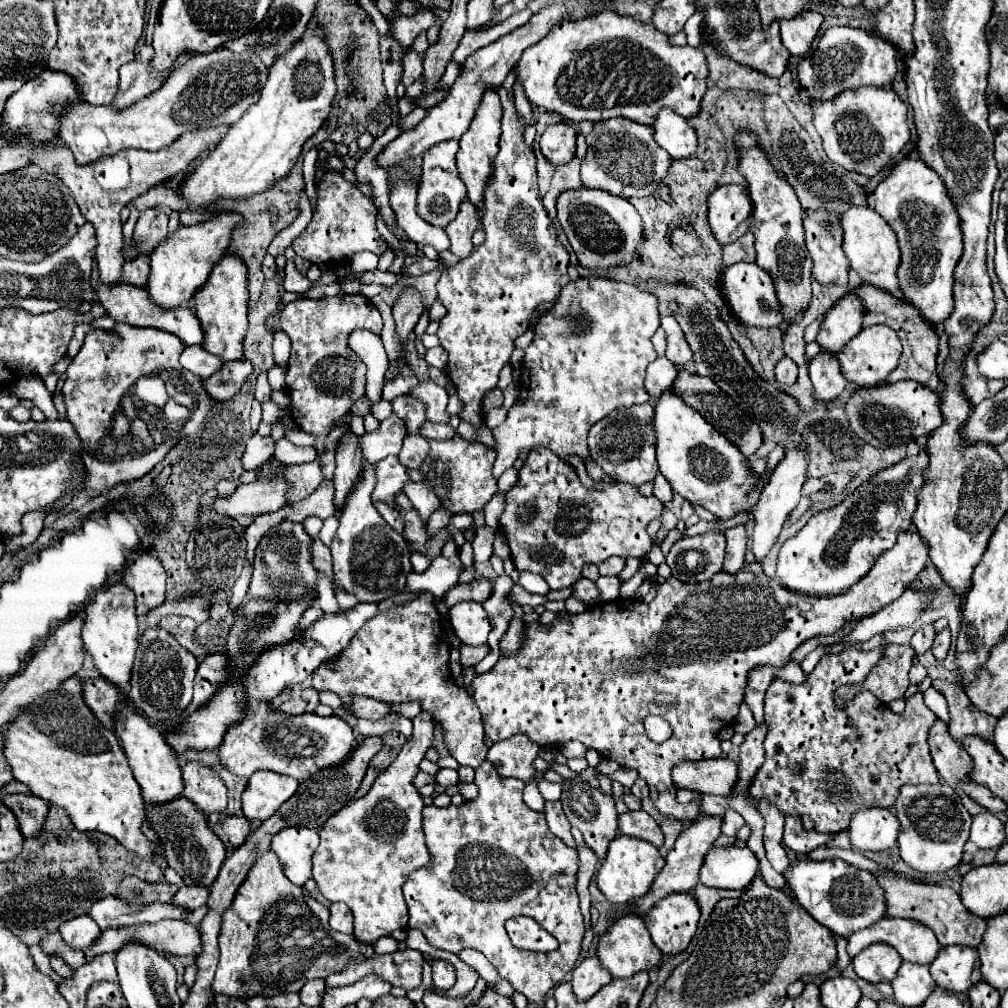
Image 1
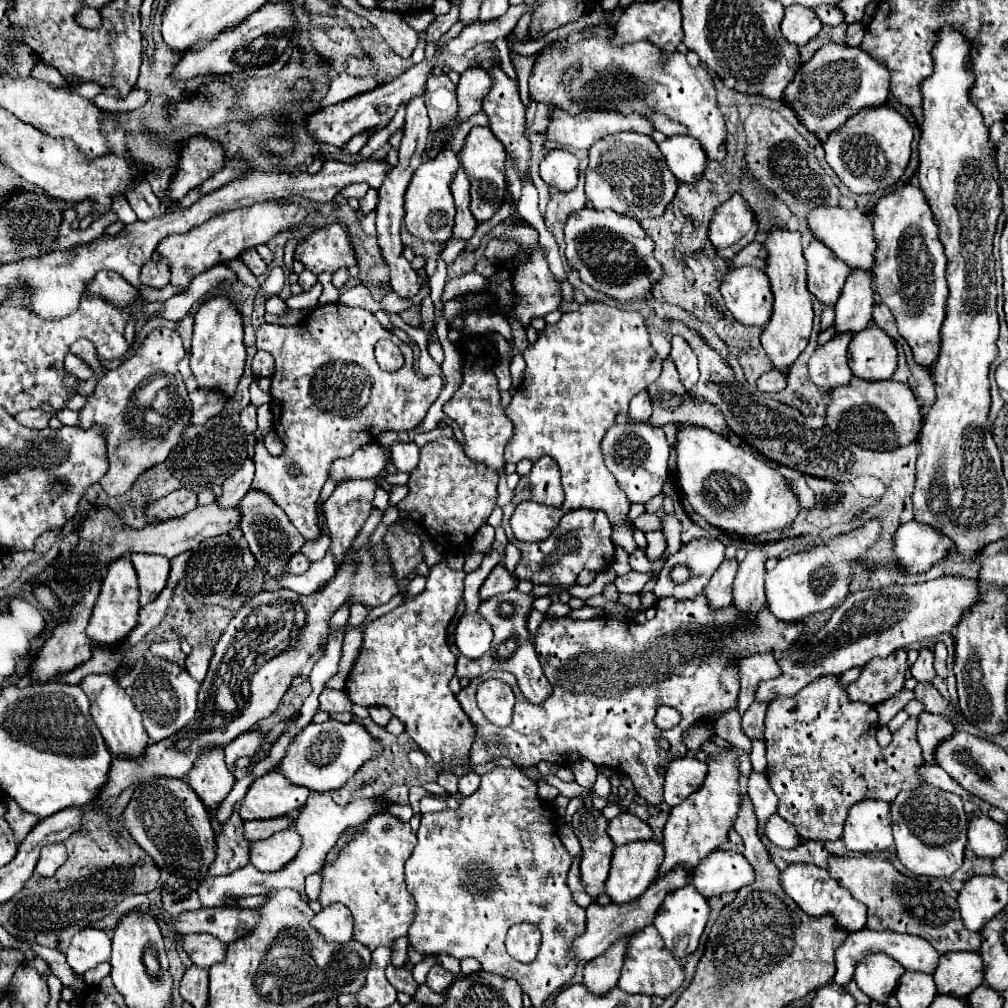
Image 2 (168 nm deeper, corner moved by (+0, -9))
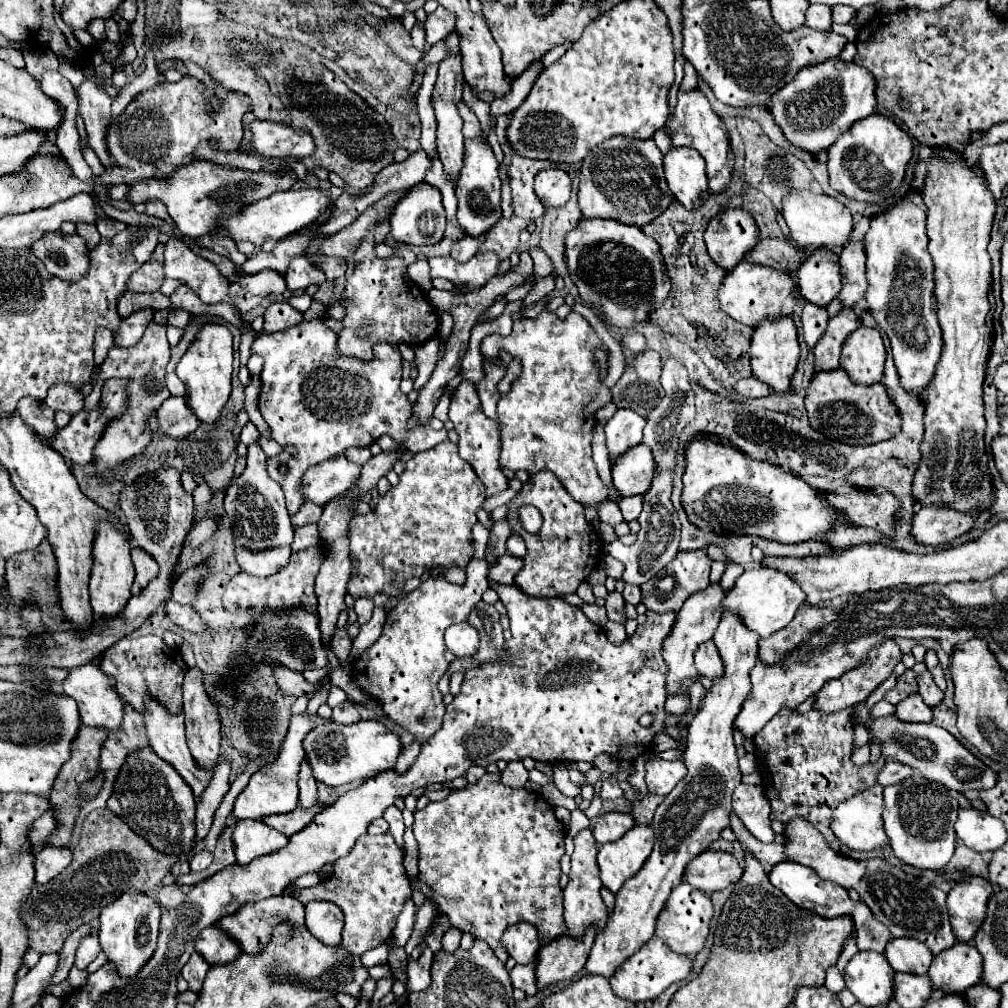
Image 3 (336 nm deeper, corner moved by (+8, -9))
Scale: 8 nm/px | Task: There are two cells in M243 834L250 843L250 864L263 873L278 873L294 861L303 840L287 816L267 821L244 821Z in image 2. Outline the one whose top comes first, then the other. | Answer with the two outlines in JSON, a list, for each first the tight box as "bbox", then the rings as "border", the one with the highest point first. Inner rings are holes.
[{"bbox":[243,816,293,844],"border":[[[287,816],[267,821],[244,821],[243,834],[246,843],[252,844],[292,826],[293,820]]]},{"bbox":[250,826,303,873],"border":[[[292,826],[280,832],[275,832],[271,837],[250,845],[250,864],[263,873],[278,873],[294,861],[297,853],[301,850],[301,845],[303,845],[303,840],[295,827]]]}]

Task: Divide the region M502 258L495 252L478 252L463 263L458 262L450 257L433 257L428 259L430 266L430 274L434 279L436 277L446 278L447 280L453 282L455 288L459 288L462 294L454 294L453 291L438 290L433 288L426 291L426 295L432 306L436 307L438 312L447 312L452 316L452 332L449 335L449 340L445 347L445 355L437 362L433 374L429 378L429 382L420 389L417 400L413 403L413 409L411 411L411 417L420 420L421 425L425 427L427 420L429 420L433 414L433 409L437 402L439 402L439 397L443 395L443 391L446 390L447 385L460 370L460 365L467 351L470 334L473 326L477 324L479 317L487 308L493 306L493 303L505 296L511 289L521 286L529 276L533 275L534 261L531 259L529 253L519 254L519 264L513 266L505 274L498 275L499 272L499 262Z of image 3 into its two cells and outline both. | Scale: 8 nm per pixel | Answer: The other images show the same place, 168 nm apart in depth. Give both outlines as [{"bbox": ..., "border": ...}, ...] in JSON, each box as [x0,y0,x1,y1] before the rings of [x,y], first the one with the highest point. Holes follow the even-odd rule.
[{"bbox":[428,251,501,293],"border":[[[489,251],[478,252],[469,261],[463,263],[450,257],[428,259],[433,279],[436,277],[446,278],[463,293],[486,286],[491,278],[498,276],[501,260],[499,255]]]},{"bbox":[411,253,535,426],"border":[[[521,253],[519,254],[519,264],[517,264],[517,266],[513,266],[513,268],[505,272],[505,274],[494,276],[494,278],[491,278],[490,281],[487,282],[486,286],[482,286],[471,292],[454,294],[453,291],[446,292],[445,290],[438,290],[437,288],[426,291],[427,298],[432,306],[436,307],[436,311],[451,314],[453,324],[452,332],[449,335],[449,340],[447,340],[445,347],[445,355],[437,362],[437,366],[435,366],[435,370],[433,370],[433,374],[431,374],[428,380],[429,382],[420,389],[417,400],[413,403],[411,417],[420,420],[420,426],[426,426],[427,420],[429,420],[433,414],[435,405],[439,402],[439,397],[443,395],[443,391],[446,390],[449,382],[457,376],[463,355],[465,355],[465,351],[467,351],[468,348],[471,331],[473,326],[477,324],[481,314],[483,314],[487,308],[493,306],[493,303],[504,297],[511,289],[521,286],[529,276],[533,275],[535,272],[533,262],[529,253]]]}]

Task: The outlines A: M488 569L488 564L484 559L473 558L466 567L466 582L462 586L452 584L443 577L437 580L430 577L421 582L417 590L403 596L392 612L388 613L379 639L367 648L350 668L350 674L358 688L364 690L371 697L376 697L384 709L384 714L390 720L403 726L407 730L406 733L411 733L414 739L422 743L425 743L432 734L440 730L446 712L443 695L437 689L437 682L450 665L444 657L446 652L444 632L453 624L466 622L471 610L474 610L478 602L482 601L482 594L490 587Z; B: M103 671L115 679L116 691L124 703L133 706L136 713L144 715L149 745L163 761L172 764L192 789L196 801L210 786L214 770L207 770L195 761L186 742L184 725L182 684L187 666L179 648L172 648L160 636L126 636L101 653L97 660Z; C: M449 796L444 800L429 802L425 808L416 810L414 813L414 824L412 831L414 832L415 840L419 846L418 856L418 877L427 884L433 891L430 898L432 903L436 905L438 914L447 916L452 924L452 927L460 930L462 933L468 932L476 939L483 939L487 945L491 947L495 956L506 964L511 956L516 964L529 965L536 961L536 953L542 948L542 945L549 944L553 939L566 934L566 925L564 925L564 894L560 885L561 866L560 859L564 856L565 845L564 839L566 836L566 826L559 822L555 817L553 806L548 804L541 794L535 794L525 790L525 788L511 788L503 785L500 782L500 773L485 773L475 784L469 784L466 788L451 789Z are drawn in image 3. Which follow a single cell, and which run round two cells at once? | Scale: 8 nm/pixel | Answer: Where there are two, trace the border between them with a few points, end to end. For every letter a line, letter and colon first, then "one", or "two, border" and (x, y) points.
A: one
B: two, border (181, 713), (170, 713), (156, 700), (148, 698), (145, 701), (144, 714)
C: two, border (542, 944), (532, 923), (514, 923), (501, 936), (501, 942), (510, 955)

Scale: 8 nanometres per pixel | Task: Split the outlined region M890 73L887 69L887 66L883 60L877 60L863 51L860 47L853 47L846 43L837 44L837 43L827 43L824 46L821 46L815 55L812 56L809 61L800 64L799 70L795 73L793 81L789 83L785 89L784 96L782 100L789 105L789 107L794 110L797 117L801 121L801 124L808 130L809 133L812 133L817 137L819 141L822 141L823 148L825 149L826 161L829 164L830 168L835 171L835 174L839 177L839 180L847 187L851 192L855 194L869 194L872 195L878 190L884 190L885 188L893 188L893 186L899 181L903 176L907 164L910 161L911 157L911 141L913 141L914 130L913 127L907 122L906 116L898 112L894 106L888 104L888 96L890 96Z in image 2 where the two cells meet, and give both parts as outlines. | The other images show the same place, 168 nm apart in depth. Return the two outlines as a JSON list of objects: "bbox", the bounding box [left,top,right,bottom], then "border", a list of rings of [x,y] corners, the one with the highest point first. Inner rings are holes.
[{"bbox":[782,43,890,141],"border":[[[827,43],[809,61],[800,64],[782,100],[794,110],[809,133],[819,141],[825,141],[827,135],[843,125],[852,114],[888,103],[890,95],[890,73],[883,60],[873,58],[860,47]]]},{"bbox":[822,103,914,195],"border":[[[888,103],[863,108],[822,141],[827,164],[855,194],[872,195],[878,190],[893,188],[903,176],[911,157],[914,130],[907,121],[906,116]]]}]

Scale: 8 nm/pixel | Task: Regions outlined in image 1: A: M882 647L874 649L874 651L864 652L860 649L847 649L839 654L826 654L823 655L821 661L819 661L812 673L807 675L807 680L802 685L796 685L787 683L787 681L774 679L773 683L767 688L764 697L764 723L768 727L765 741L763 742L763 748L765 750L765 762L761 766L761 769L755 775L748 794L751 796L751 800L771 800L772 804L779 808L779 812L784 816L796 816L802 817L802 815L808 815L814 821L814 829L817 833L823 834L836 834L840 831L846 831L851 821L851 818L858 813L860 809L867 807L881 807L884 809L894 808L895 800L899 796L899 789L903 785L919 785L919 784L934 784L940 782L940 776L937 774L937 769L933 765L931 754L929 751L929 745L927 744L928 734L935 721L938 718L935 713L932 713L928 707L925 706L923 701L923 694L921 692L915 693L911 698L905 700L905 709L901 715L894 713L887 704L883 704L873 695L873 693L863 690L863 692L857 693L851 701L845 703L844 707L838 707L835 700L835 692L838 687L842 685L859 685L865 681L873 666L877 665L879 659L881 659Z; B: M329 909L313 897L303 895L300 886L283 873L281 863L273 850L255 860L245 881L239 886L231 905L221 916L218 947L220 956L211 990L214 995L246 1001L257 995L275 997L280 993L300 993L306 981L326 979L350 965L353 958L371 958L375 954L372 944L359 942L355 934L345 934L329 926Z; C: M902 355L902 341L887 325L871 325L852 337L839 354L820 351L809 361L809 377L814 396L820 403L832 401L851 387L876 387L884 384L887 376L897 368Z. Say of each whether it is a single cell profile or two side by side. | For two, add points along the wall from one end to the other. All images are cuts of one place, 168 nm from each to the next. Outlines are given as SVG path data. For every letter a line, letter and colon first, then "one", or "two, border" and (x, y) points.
A: one
B: one
C: two, border (836, 354), (840, 372), (853, 386)

